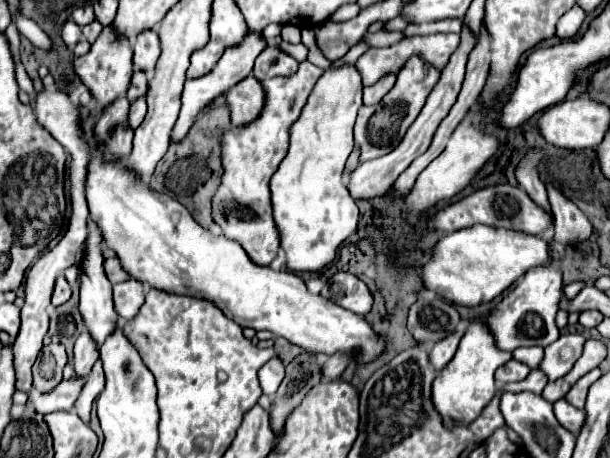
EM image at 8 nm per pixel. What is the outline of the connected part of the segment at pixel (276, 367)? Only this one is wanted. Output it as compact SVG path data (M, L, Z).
M274 356L270 362L266 362L258 372L260 388L266 396L274 396L274 392L278 390L282 378L284 378L284 364L278 356Z

